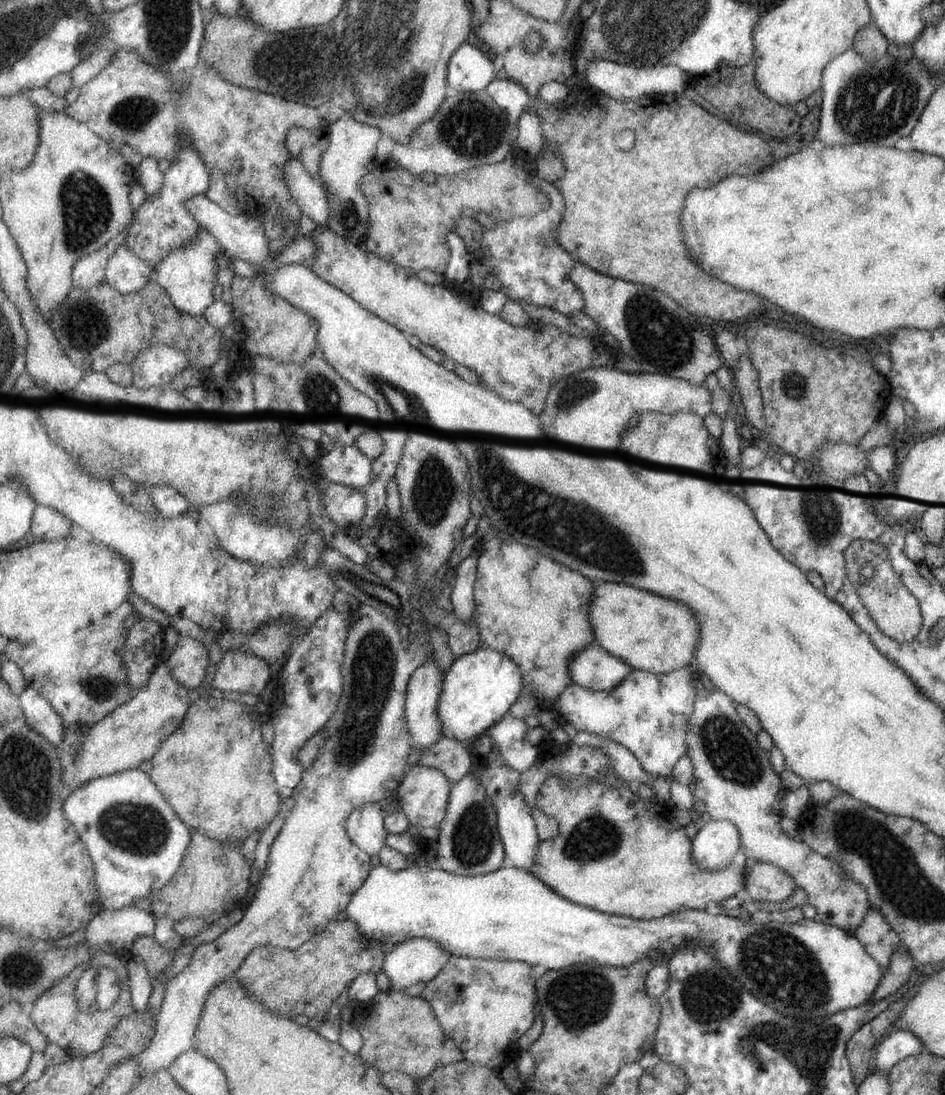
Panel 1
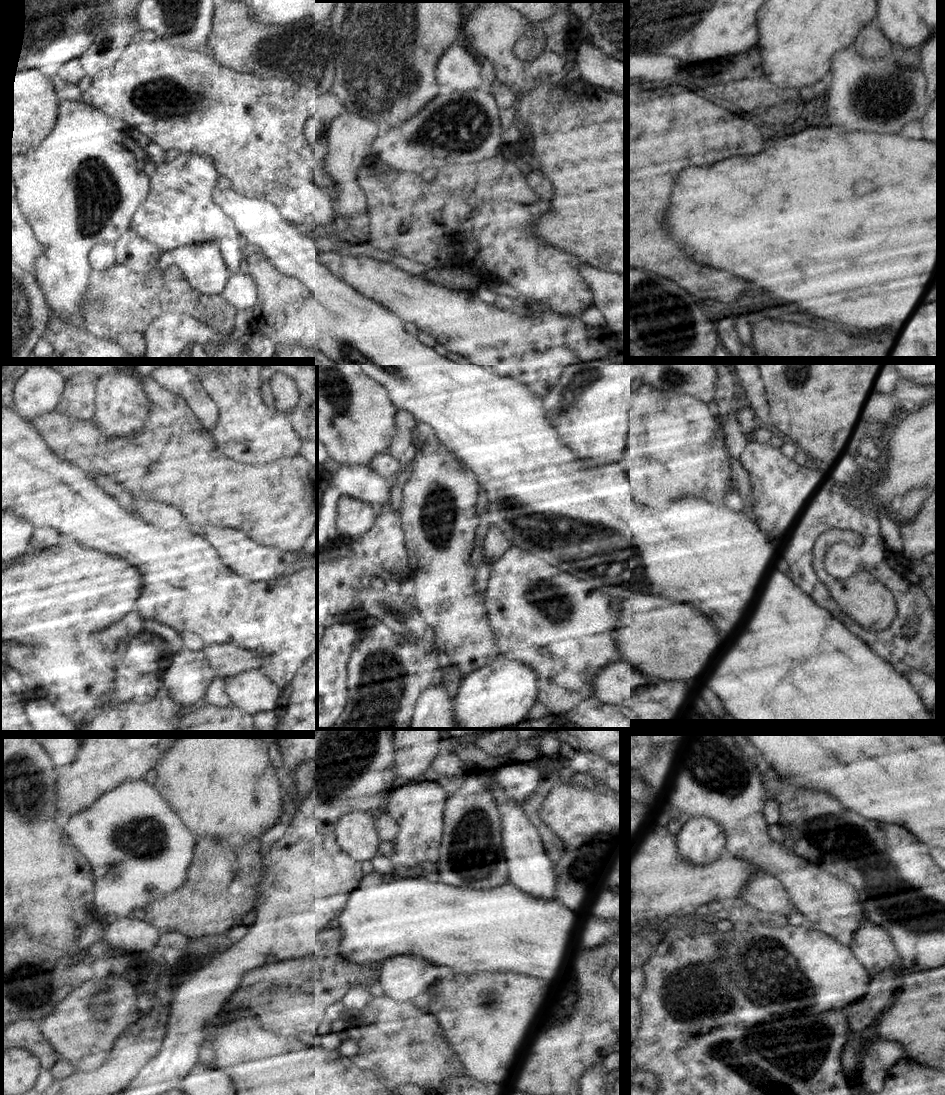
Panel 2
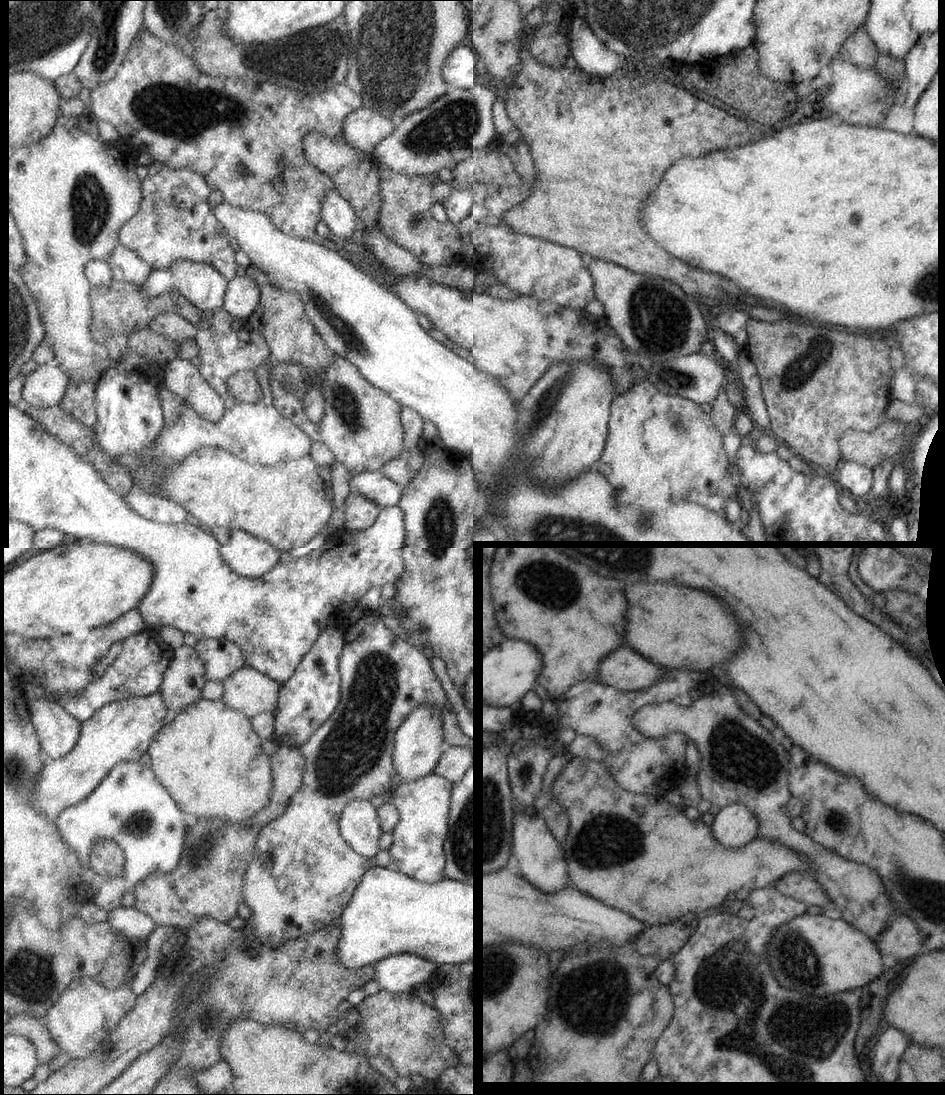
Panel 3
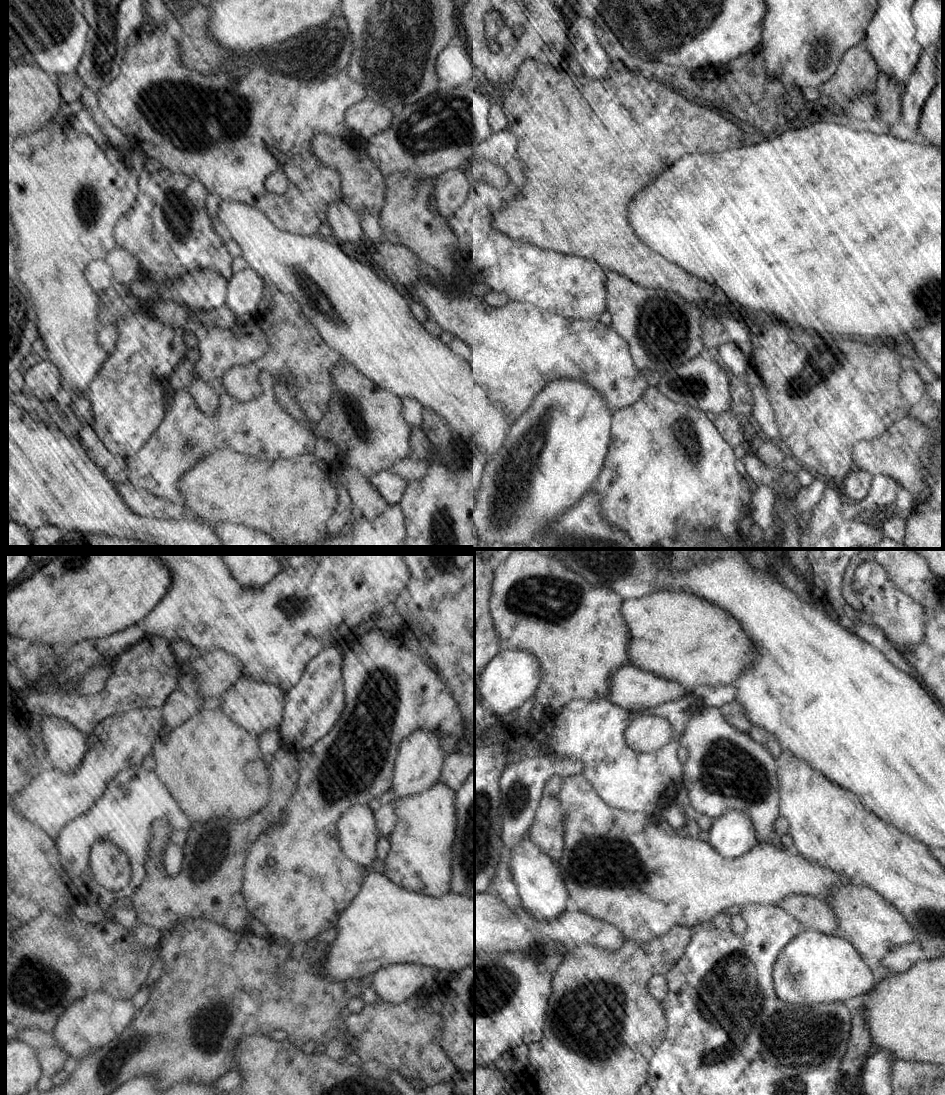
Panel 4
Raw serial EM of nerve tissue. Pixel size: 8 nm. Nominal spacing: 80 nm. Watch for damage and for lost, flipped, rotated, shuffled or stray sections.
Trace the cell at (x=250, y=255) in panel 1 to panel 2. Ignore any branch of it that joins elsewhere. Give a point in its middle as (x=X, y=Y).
(x=815, y=698)

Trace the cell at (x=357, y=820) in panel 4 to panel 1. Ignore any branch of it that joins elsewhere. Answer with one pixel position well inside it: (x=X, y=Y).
(x=366, y=825)

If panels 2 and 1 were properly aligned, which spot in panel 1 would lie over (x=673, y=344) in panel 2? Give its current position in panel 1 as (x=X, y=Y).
(x=673, y=363)

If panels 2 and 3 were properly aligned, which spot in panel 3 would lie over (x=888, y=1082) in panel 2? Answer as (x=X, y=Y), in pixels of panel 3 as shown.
(x=904, y=1066)

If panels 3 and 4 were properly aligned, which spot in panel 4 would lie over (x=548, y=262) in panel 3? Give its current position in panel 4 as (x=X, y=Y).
(x=551, y=268)

